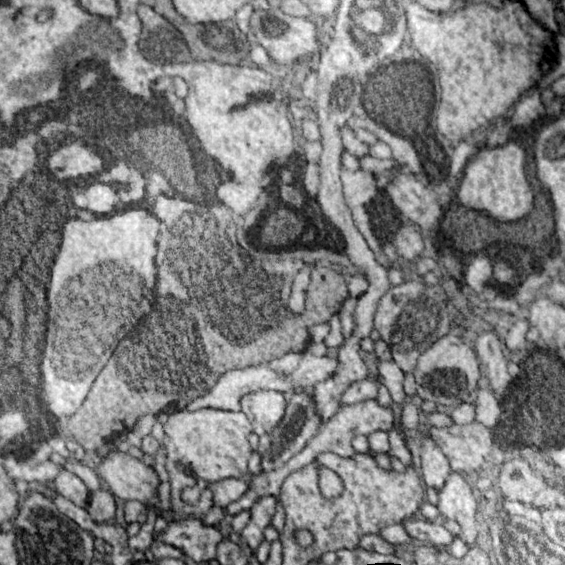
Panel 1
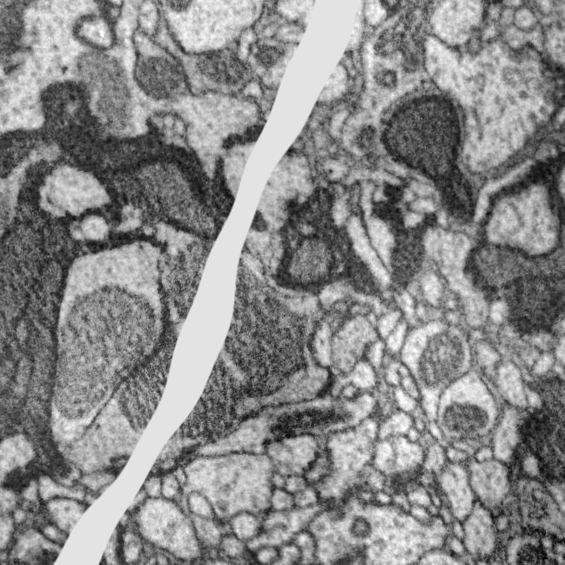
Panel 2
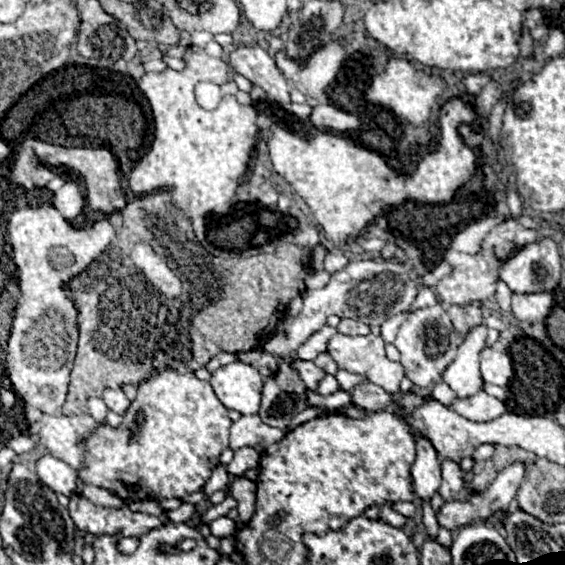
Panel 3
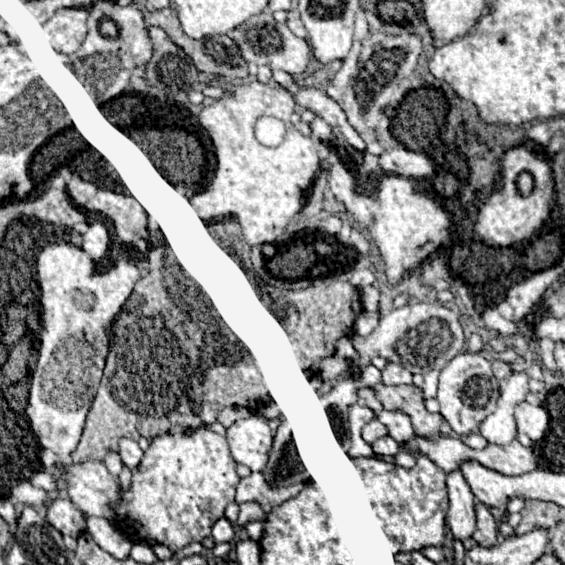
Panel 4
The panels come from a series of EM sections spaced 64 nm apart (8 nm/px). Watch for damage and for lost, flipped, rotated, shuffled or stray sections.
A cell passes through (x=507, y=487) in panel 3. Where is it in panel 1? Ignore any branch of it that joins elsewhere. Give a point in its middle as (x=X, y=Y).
(x=436, y=534)

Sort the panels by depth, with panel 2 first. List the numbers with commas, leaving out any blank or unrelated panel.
2, 1, 4, 3

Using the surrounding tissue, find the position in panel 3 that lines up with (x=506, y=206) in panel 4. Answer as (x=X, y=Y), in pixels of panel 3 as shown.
(x=444, y=159)

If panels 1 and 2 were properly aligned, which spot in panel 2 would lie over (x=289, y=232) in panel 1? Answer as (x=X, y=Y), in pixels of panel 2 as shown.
(x=312, y=274)

